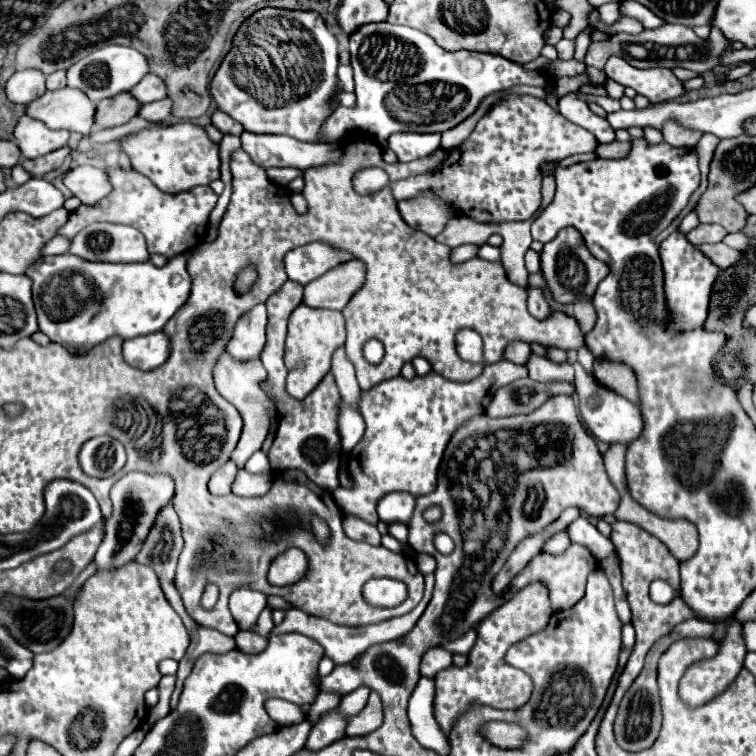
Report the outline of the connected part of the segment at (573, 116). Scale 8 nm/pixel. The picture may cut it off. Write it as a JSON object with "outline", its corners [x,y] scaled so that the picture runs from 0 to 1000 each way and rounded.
{"outline":[[[759,124],[743,127],[738,132],[738,140],[741,140],[741,151],[749,159],[754,159],[754,161],[775,169],[778,175],[783,175],[791,188],[810,188],[812,185],[812,172],[804,167],[804,161],[796,159],[794,153],[788,153],[778,143],[778,138],[770,135],[770,132],[765,132]]]}

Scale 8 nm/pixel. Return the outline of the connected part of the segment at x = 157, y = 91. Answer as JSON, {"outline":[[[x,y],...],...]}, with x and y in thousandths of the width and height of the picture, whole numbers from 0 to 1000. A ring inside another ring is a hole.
{"outline":[[[193,98],[175,119],[172,124],[188,135],[188,138],[196,138],[196,135],[206,135],[206,132],[214,132],[220,130],[220,119],[217,119],[217,108],[212,108],[212,103],[206,103],[204,98]]]}

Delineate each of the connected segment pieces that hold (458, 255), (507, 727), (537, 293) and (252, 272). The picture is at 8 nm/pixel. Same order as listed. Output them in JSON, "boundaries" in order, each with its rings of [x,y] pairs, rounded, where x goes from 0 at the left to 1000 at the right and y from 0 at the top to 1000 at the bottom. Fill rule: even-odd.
{"boundaries":[[[[626,323],[606,325],[598,329],[595,343],[601,347],[601,349],[614,347],[631,339],[632,329],[634,327]]],[[[648,955],[646,960],[640,960],[638,971],[656,987],[667,987],[667,989],[685,989],[690,987],[696,971],[688,960],[683,958],[667,958],[667,955]]],[[[698,378],[696,384],[698,384],[698,410],[701,410],[701,415],[714,421],[714,423],[722,421],[728,415],[728,405],[720,394],[720,386],[714,381],[704,381],[704,378]]],[[[336,349],[323,352],[323,354],[315,360],[312,373],[310,373],[310,384],[312,384],[312,389],[325,389],[325,386],[339,376],[339,370],[341,370],[341,360],[339,360]]]]}

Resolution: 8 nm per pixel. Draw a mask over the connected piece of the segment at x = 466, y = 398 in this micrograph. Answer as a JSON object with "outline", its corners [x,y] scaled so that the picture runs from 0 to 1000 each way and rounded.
{"outline":[[[661,476],[643,484],[640,492],[622,505],[595,505],[582,495],[569,492],[545,503],[524,497],[503,505],[487,519],[479,519],[476,548],[484,556],[484,571],[476,587],[471,587],[463,598],[460,608],[460,624],[468,632],[468,646],[460,651],[442,651],[442,661],[450,675],[495,693],[497,664],[508,653],[569,653],[577,646],[579,616],[598,574],[622,553],[640,548],[661,511],[696,497],[696,484]]]}

